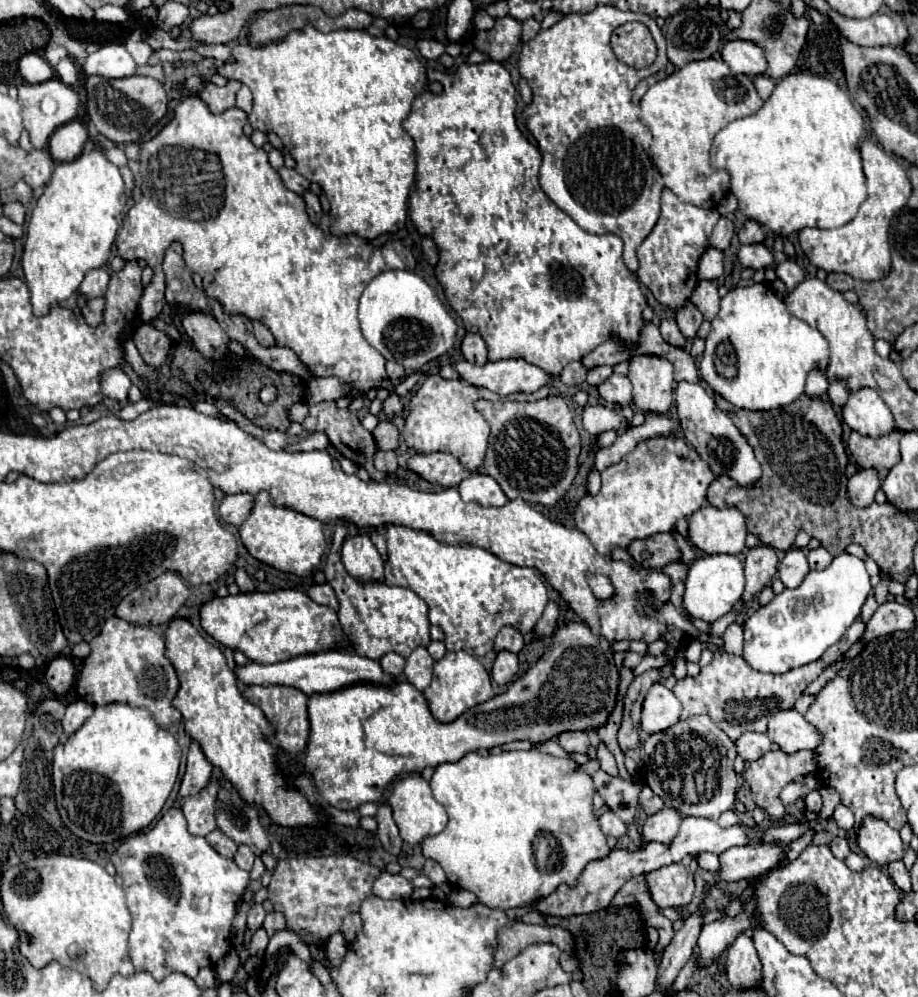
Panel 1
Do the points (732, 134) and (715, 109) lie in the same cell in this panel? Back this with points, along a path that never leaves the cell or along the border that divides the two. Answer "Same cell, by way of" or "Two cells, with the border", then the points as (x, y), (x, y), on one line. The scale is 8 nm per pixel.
Two cells, with the border (730, 190), (730, 174), (724, 169), (712, 166), (711, 163), (711, 149), (714, 138), (730, 122), (756, 114), (764, 105), (764, 101)

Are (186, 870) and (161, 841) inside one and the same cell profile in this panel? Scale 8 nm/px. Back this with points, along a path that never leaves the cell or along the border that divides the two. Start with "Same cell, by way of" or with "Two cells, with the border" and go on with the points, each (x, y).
Same cell, by way of (175, 853)

